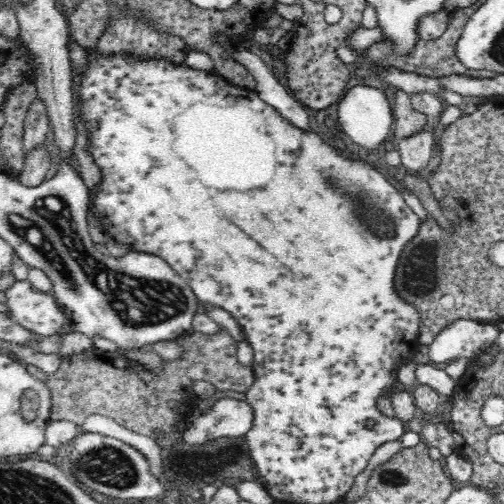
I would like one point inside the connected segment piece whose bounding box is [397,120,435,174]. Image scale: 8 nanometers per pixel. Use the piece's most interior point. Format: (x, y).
(414, 152)

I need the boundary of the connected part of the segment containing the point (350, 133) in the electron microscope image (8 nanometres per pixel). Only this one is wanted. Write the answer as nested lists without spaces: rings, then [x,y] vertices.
[[[355,85],[346,89],[345,94],[339,99],[337,107],[337,119],[342,134],[350,138],[359,147],[367,150],[377,150],[380,144],[388,138],[392,124],[395,123],[392,106],[388,101],[385,90],[370,85]]]

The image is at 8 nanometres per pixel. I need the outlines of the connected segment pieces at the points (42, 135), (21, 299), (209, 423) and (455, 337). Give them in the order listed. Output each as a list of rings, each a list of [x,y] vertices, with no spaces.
[[[36,98],[28,108],[23,122],[23,142],[22,149],[24,149],[22,161],[25,162],[28,154],[36,147],[42,146],[46,141],[46,134],[48,134],[48,116],[46,107]]]
[[[27,280],[15,281],[4,294],[9,316],[20,326],[44,337],[74,330],[74,326],[61,314],[52,294],[34,289]]]
[[[223,398],[216,401],[208,413],[189,422],[184,432],[182,442],[190,446],[198,446],[222,436],[245,436],[253,425],[253,408],[246,402],[232,398]]]
[[[456,320],[442,328],[428,344],[428,358],[434,364],[474,358],[494,342],[500,331],[494,321]]]

